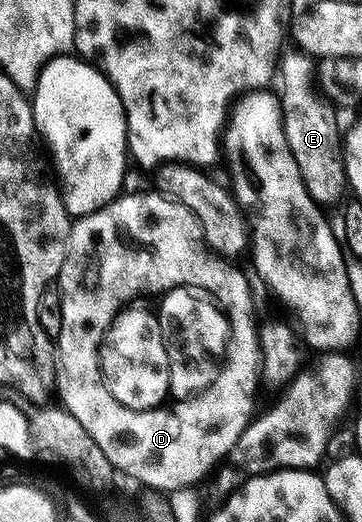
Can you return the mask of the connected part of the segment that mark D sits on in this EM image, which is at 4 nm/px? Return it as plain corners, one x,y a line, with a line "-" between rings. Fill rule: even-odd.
155,191
127,193
90,215
75,218
68,230
66,255
58,278
58,332
54,337
55,392
58,401
60,397
59,404
70,415
74,415
74,419
86,427
86,435
90,435
98,447
102,447
113,470
120,472
121,469
126,476
141,481
141,486
173,491
195,486
208,472
211,474
217,468
215,465
219,463
220,457
221,461
227,458
234,443
238,443
238,435
242,435
252,420
252,408
256,405
256,381
258,385
258,374
261,372
258,323
252,319
254,308
243,268
235,269
231,260
209,249
203,227
186,206
-
183,285
204,288
228,318
230,336
219,373
208,388
187,400
173,400
169,409
157,407
140,412
127,409
111,394
100,370
100,345
104,336
121,310
135,302
132,301
135,297
143,293
163,295

